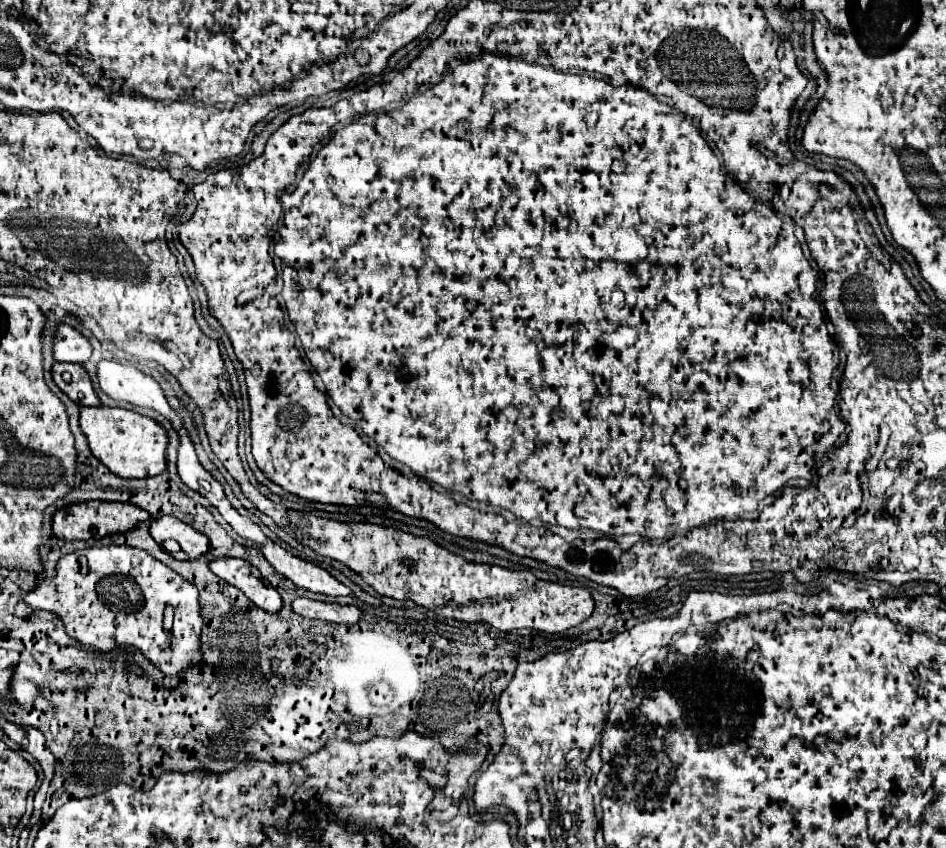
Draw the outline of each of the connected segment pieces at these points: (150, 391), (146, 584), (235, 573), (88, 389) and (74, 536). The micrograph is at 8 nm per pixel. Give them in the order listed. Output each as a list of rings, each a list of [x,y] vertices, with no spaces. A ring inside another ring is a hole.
[[[100,360],[100,362],[98,362],[96,376],[98,376],[98,384],[100,384],[102,392],[108,394],[112,400],[124,400],[124,402],[130,402],[130,404],[134,404],[134,406],[154,408],[154,410],[158,410],[160,414],[164,414],[164,416],[172,422],[174,430],[176,430],[178,436],[180,436],[180,448],[178,448],[178,450],[194,450],[194,446],[192,446],[192,442],[190,442],[186,430],[182,428],[182,420],[180,420],[180,416],[168,406],[166,396],[164,396],[160,384],[158,384],[152,376],[140,372],[140,370],[134,368],[134,366],[124,366],[124,364],[120,364],[120,362],[112,362],[112,360]]]
[[[92,546],[70,552],[56,562],[56,576],[52,580],[40,580],[32,592],[24,594],[24,602],[30,604],[32,608],[42,608],[58,614],[70,638],[86,646],[92,646],[100,652],[118,650],[122,644],[136,646],[144,654],[144,658],[148,658],[158,670],[162,670],[168,676],[176,676],[202,660],[200,652],[202,616],[198,608],[198,590],[180,574],[174,574],[174,570],[170,570],[160,560],[156,560],[154,556],[140,548]],[[166,604],[174,604],[174,628],[170,634],[166,634],[162,628],[162,612]]]
[[[216,558],[210,562],[210,570],[228,584],[242,590],[262,610],[278,612],[282,608],[280,594],[268,582],[264,582],[260,572],[250,562],[234,558]]]
[[[54,362],[52,380],[78,406],[100,406],[100,400],[92,388],[92,382],[82,364]]]
[[[90,500],[90,502],[80,502],[80,504],[68,504],[56,510],[52,518],[52,532],[60,540],[98,540],[112,532],[126,532],[134,528],[138,522],[148,520],[148,518],[150,516],[146,510],[132,506],[132,504],[110,504],[110,502]]]

